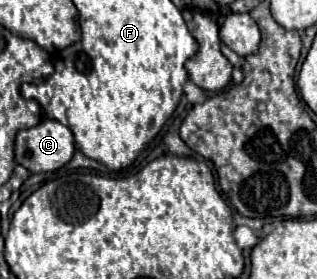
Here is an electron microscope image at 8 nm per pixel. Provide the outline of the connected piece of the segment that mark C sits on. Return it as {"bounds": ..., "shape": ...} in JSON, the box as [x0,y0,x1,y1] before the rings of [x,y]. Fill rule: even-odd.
{"bounds":[16,119,74,173],"shape":[[[52,119],[40,121],[36,127],[22,129],[16,135],[16,163],[30,173],[56,171],[74,155],[72,131]]]}

